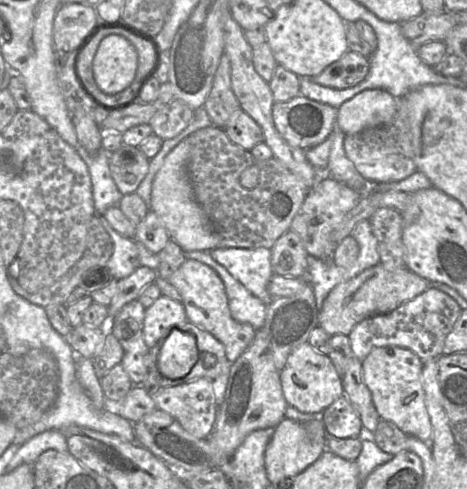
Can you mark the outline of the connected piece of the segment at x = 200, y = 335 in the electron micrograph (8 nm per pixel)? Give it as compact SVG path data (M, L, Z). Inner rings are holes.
M190 321L178 324L175 328L195 337L198 348L198 361L191 372L184 378L171 380L159 374L158 355L165 338L173 329L170 327L169 332L154 347L149 349L148 356L149 376L154 376L162 388L189 383L200 378L208 378L213 381L222 373L222 370L231 368L232 363L226 357L224 345L212 334Z

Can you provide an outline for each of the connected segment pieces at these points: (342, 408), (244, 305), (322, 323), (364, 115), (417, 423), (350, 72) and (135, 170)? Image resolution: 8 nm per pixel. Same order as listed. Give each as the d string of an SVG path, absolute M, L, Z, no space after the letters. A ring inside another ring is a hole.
M345 395L323 411L322 421L329 437L363 437L364 430L360 417Z
M209 251L185 252L185 259L193 259L206 264L218 274L225 287L230 314L235 321L249 324L255 331L264 326L267 305L234 279L210 256Z
M379 263L338 284L329 292L318 312L317 327L321 327L330 336L336 334L348 336L362 320L376 314L390 313L425 290L433 288L434 284L407 267L389 271Z
M368 89L344 102L337 113L337 126L345 135L353 135L393 121L398 99L383 89Z
M378 347L361 361L361 365L364 382L371 392L372 401L380 419L391 421L408 436L430 444L432 425L425 406L421 383L423 361L420 357L402 347Z
M349 50L321 74L313 77L313 81L335 89L352 88L366 78L369 69L369 58Z
M127 144L110 153L110 173L122 195L136 191L148 172L149 161L138 147Z

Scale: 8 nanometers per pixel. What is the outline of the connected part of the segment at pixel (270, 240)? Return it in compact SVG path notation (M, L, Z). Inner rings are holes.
M211 126L199 129L189 135L187 140L190 143L187 171L191 186L196 201L206 213L218 235L217 248L252 249L262 247L271 249L278 238L290 229L290 225L304 203L310 188L276 158L256 159L251 151L234 144L222 128ZM250 167L259 170L259 182L254 188L247 189L241 184L241 175Z

